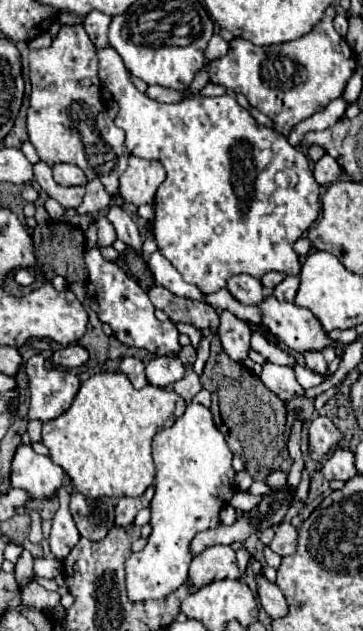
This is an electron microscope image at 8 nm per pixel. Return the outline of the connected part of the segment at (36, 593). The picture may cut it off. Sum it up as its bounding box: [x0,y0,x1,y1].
[21,582,59,610]

